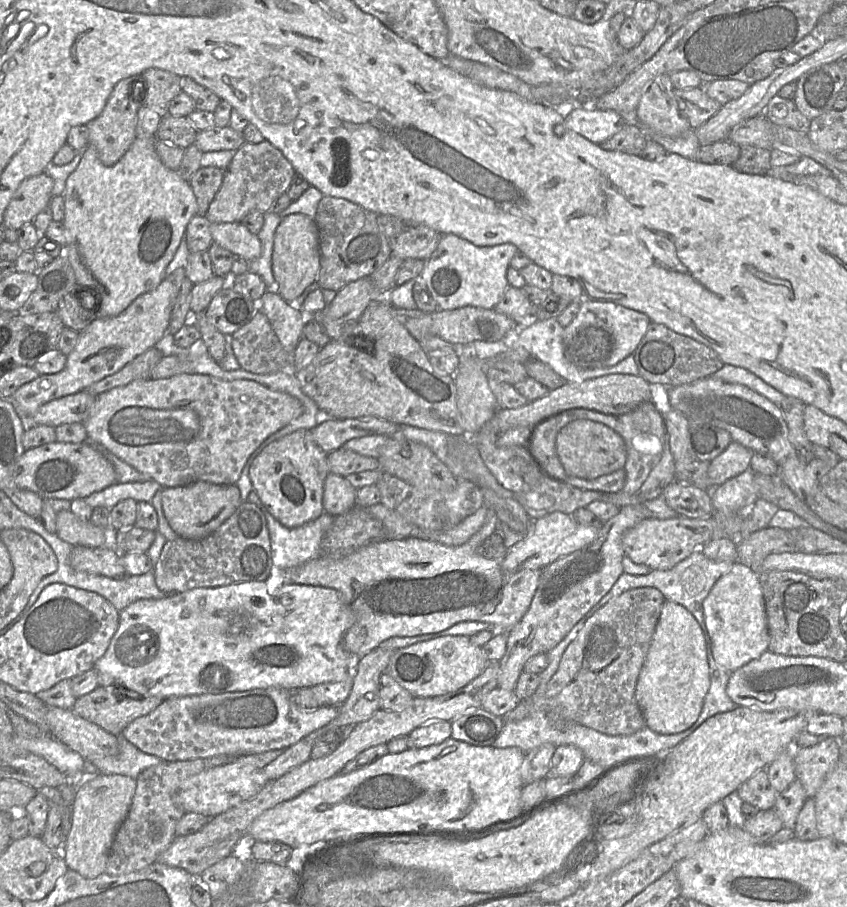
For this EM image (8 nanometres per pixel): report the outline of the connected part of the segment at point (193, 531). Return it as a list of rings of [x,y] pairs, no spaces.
[[[197,481],[186,486],[164,487],[162,490],[164,515],[179,537],[202,539],[218,529],[241,504],[241,494],[235,484],[217,485]]]

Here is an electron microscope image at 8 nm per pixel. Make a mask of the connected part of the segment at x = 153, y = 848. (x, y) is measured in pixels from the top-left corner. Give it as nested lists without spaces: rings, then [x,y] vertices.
[[[227,756],[187,761],[162,761],[142,771],[136,781],[136,790],[125,820],[118,828],[108,853],[105,873],[111,876],[129,874],[150,865],[158,859],[176,838],[176,825],[185,814],[178,801],[178,790],[189,777],[210,767],[232,762]]]

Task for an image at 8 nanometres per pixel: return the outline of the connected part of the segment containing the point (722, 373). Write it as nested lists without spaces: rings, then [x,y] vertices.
[[[724,364],[719,371],[711,376],[720,379],[723,382],[744,385],[766,397],[778,406],[780,406],[782,400],[785,398],[785,395],[777,389],[764,382],[752,372],[741,367]]]

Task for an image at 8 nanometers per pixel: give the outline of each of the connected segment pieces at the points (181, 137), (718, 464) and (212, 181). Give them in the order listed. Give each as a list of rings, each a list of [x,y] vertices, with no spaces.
[[[166,113],[161,118],[156,138],[185,150],[194,143],[197,132],[188,117],[174,117]]]
[[[738,442],[731,444],[717,457],[709,462],[708,477],[712,487],[750,469],[750,462],[754,451]]]
[[[200,167],[191,177],[189,185],[197,200],[198,214],[203,215],[219,190],[224,171],[216,167]]]

